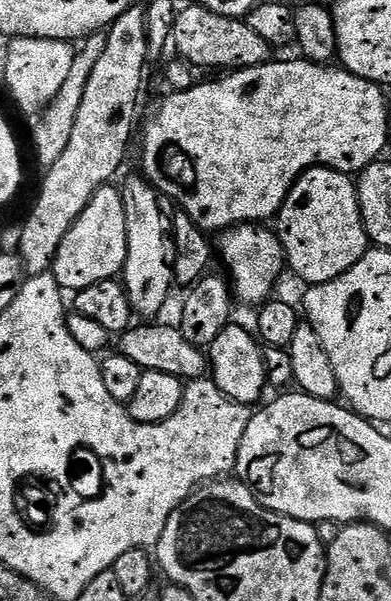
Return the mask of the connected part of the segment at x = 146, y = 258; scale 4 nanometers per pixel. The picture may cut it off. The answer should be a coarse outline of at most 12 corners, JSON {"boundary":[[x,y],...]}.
{"boundary":[[146,178],[121,186],[121,281],[155,320],[175,282],[172,219]]}

